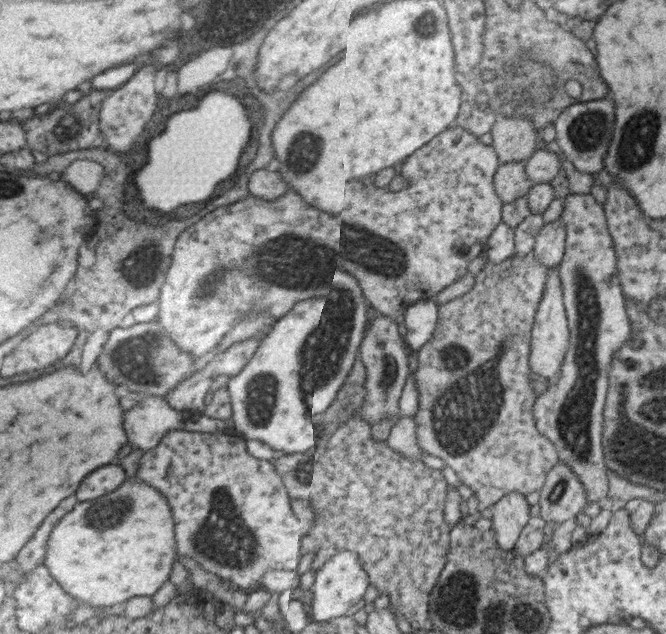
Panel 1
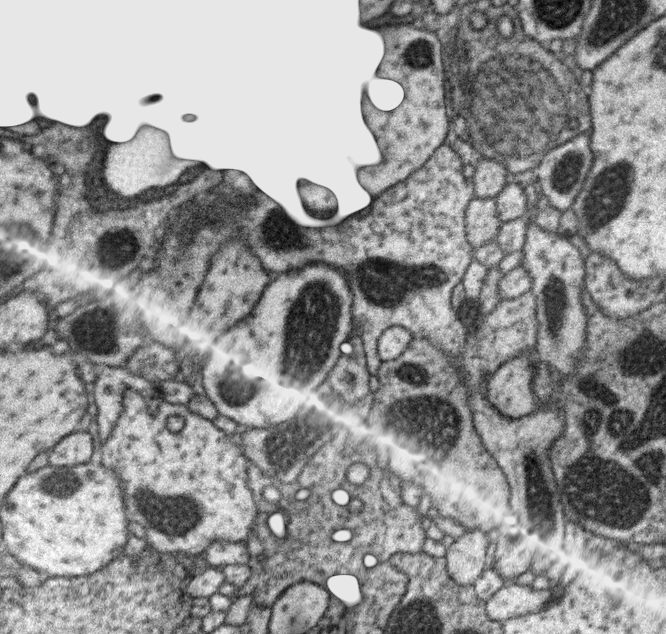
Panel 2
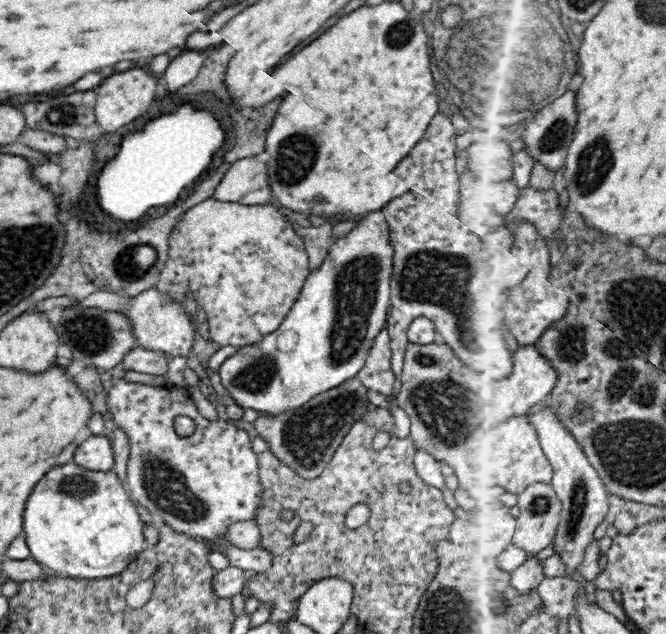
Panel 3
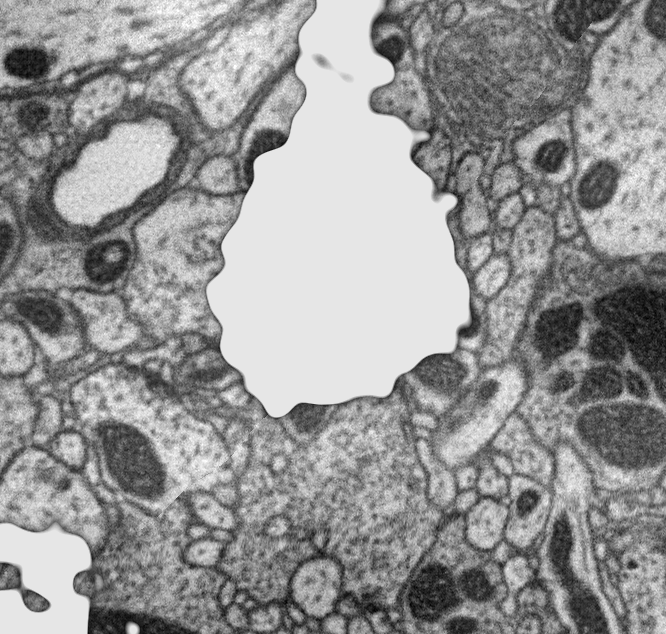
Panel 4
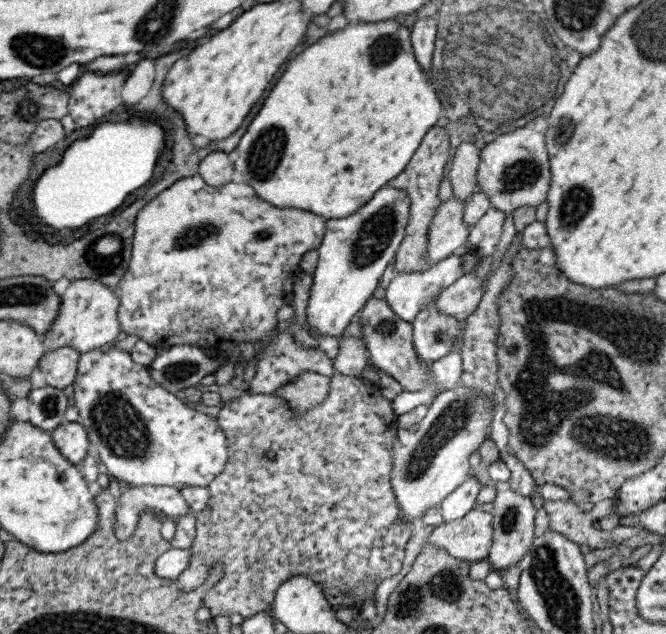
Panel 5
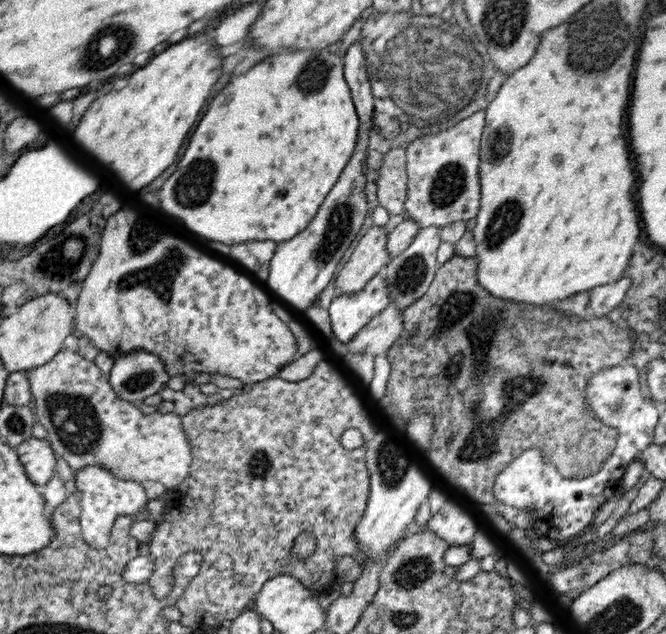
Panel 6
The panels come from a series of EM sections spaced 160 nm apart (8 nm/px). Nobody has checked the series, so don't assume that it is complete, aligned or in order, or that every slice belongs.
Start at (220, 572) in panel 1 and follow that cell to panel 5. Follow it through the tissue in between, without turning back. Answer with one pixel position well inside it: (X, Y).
(144, 436)

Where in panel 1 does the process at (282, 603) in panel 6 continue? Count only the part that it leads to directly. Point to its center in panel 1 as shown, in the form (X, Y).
(341, 583)

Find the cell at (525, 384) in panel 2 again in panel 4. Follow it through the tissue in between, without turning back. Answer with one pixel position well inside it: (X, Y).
(461, 435)

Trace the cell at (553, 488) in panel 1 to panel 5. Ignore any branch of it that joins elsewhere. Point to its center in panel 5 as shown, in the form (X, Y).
(512, 516)

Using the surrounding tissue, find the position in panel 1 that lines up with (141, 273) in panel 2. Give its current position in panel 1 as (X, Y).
(160, 302)

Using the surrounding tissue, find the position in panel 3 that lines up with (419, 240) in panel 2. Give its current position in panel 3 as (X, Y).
(445, 230)

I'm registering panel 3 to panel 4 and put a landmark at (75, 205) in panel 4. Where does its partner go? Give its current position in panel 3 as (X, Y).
(94, 210)

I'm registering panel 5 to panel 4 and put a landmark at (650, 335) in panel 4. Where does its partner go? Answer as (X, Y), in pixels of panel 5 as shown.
(641, 346)

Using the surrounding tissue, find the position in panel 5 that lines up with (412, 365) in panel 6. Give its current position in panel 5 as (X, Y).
(467, 346)

